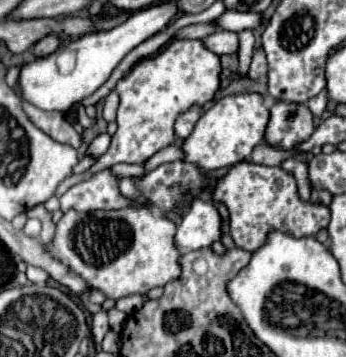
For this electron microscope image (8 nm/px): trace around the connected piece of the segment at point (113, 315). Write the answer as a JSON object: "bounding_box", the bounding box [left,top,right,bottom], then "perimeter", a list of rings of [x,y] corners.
{"bounding_box":[109,309,127,333],"perimeter":[[[111,309],[109,311],[109,325],[111,325],[111,329],[115,333],[121,333],[121,329],[125,325],[125,319],[127,319],[127,315],[121,313],[121,311],[117,311],[117,309]]]}

